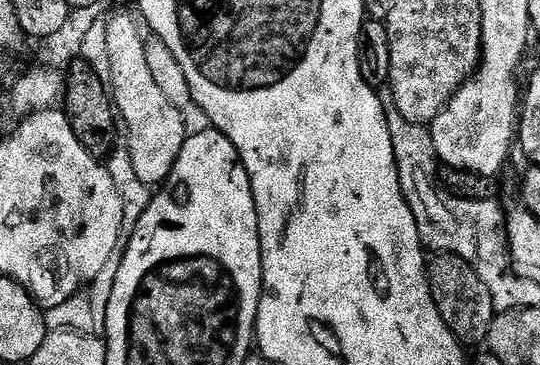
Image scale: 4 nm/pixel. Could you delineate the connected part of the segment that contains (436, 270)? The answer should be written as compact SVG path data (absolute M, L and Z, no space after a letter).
M440 253L433 259L436 260L428 263L428 284L434 305L438 305L442 321L446 321L446 329L450 329L465 348L487 344L490 325L498 312L490 297L490 289L486 289L486 279L478 277L476 270L457 255Z

